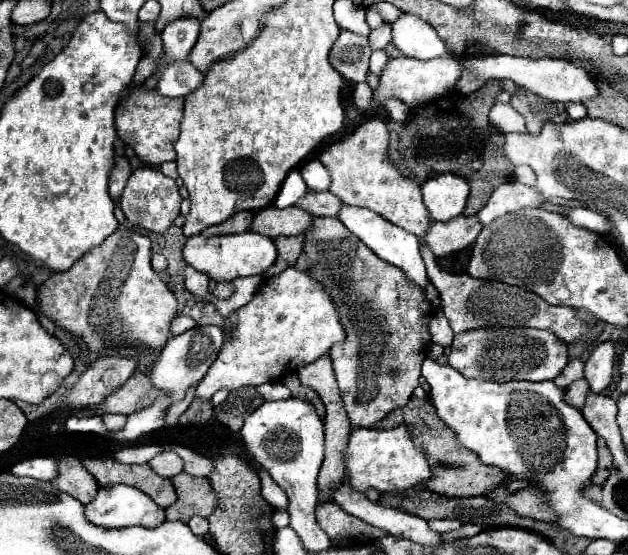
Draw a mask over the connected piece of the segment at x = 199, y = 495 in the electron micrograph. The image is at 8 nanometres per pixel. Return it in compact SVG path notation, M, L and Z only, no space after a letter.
M180 473L172 477L172 485L178 493L174 505L166 507L168 521L182 521L188 523L190 517L210 517L216 509L216 493L206 477L194 477L188 473Z

